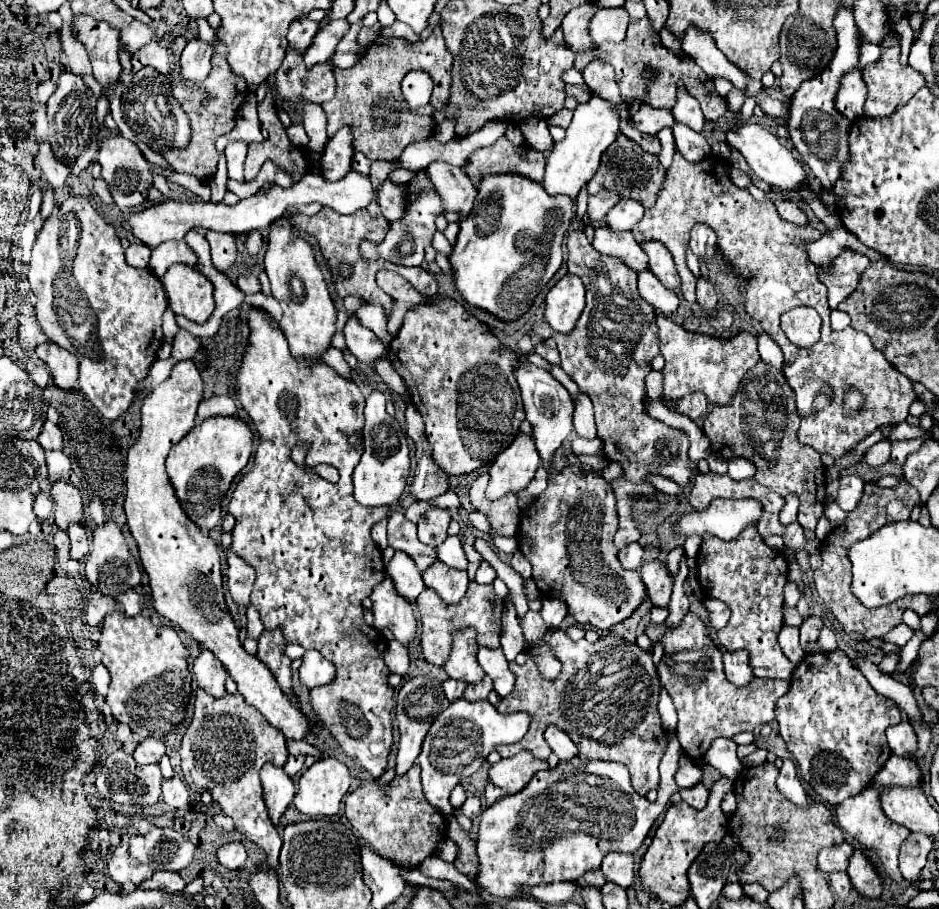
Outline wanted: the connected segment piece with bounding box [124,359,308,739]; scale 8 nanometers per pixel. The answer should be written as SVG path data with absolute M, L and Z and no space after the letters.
M194 359L178 361L170 377L160 383L142 401L140 437L128 449L126 461L126 499L124 511L128 527L140 549L140 561L150 579L154 609L172 625L178 625L198 645L210 649L224 665L228 675L236 681L238 693L248 705L258 709L272 727L280 729L286 739L302 739L308 733L306 715L296 709L280 691L274 675L252 655L248 655L240 641L238 629L228 617L228 607L222 591L220 555L216 541L202 533L200 527L184 513L172 483L166 477L166 457L174 443L178 443L196 419L196 407L202 399L202 377Z

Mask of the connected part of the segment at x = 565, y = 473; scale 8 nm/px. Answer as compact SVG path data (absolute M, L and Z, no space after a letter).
M572 465L572 467L564 467L562 471L554 471L548 475L548 487L546 491L542 491L522 513L520 513L520 527L518 527L518 545L520 545L520 551L522 555L532 563L532 579L536 581L542 597L556 597L556 599L562 599L566 605L568 605L568 611L570 615L580 623L580 625L592 625L596 629L610 629L612 625L624 621L626 617L630 617L630 613L640 605L642 597L646 595L646 587L640 579L640 575L636 571L624 571L622 565L618 563L618 549L614 547L612 543L612 537L618 529L618 517L616 517L616 499L614 499L614 491L610 487L610 483L606 483L598 473L590 473L578 465Z

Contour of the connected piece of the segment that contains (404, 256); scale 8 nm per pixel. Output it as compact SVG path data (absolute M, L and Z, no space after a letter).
M426 169L418 171L414 175L414 179L408 181L406 185L408 185L408 189L412 189L412 205L408 205L408 213L404 213L404 217L400 217L400 221L394 221L390 225L390 231L386 233L382 243L360 241L360 253L366 261L384 259L384 261L390 261L390 263L396 263L396 265L408 265L408 267L422 265L424 251L426 251L428 245L432 245L434 233L438 231L434 219L438 215L442 215L444 209L442 209L442 203L440 203L440 195L436 193Z

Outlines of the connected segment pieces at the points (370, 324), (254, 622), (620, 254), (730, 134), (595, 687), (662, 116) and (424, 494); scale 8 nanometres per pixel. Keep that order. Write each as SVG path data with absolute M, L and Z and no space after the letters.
M364 303L356 313L354 313L356 319L360 319L360 325L372 329L378 337L382 337L386 343L392 341L392 337L388 335L386 331L386 317L384 317L384 309L380 305L370 305L370 303Z
M254 605L248 607L248 637L250 639L258 639L262 635L264 627L262 627L262 621L260 621L260 615L258 611L254 609Z
M606 225L598 227L592 245L604 255L618 257L628 269L634 269L636 273L648 271L648 257L630 231L612 233Z
M748 123L748 125L742 125L736 131L726 131L726 141L728 141L730 147L738 149L744 155L744 159L750 165L750 169L762 181L766 181L770 187L778 187L782 191L792 191L792 189L798 189L806 181L806 173L804 173L802 165L778 141L778 137L772 135L764 125L752 125L752 123Z
M562 629L548 631L544 635L544 641L548 641L554 657L562 663L562 671L556 677L556 681L546 681L544 677L540 677L540 671L536 669L532 653L526 655L524 665L510 663L510 669L516 675L516 685L514 685L514 691L508 697L504 697L496 709L500 709L500 713L528 711L532 715L532 723L522 741L514 745L500 745L496 747L496 751L502 757L512 757L520 751L530 751L538 759L548 759L550 747L544 741L544 729L548 725L556 725L562 731L566 731L570 739L576 743L580 751L578 757L584 763L588 761L624 763L632 775L632 787L636 789L636 793L646 795L650 789L656 789L658 787L658 763L666 749L666 733L664 733L664 727L658 715L660 681L658 681L658 673L654 671L650 651L638 649L634 643L630 645L632 649L624 649L624 639L614 639L614 637L600 637L596 643L588 643L586 639L570 641Z
M644 105L638 109L638 113L630 113L632 125L648 135L656 135L664 127L674 125L674 117L666 109L652 109L650 105Z
M424 453L418 459L410 493L420 501L420 499L432 499L436 495L442 495L446 489L448 489L448 475L432 463L430 455Z

